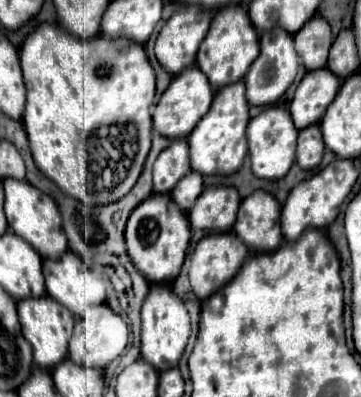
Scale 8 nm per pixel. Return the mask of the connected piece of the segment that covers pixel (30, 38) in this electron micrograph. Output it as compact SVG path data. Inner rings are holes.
M40 24L34 32L30 32L20 48L20 60L22 60L22 74L26 82L26 110L22 116L30 148L34 154L36 166L42 170L44 176L48 176L64 194L84 202L84 204L108 204L114 202L130 192L130 188L136 184L142 166L132 164L132 170L124 174L124 182L120 186L112 186L112 190L104 190L104 194L92 194L88 190L88 172L86 172L86 138L100 126L110 124L136 124L138 138L140 138L140 158L148 156L150 142L152 142L152 114L150 106L154 100L154 88L156 88L156 74L150 66L146 52L140 44L128 40L128 38L108 38L104 34L98 34L96 38L82 40L74 34L68 34L60 24Z

